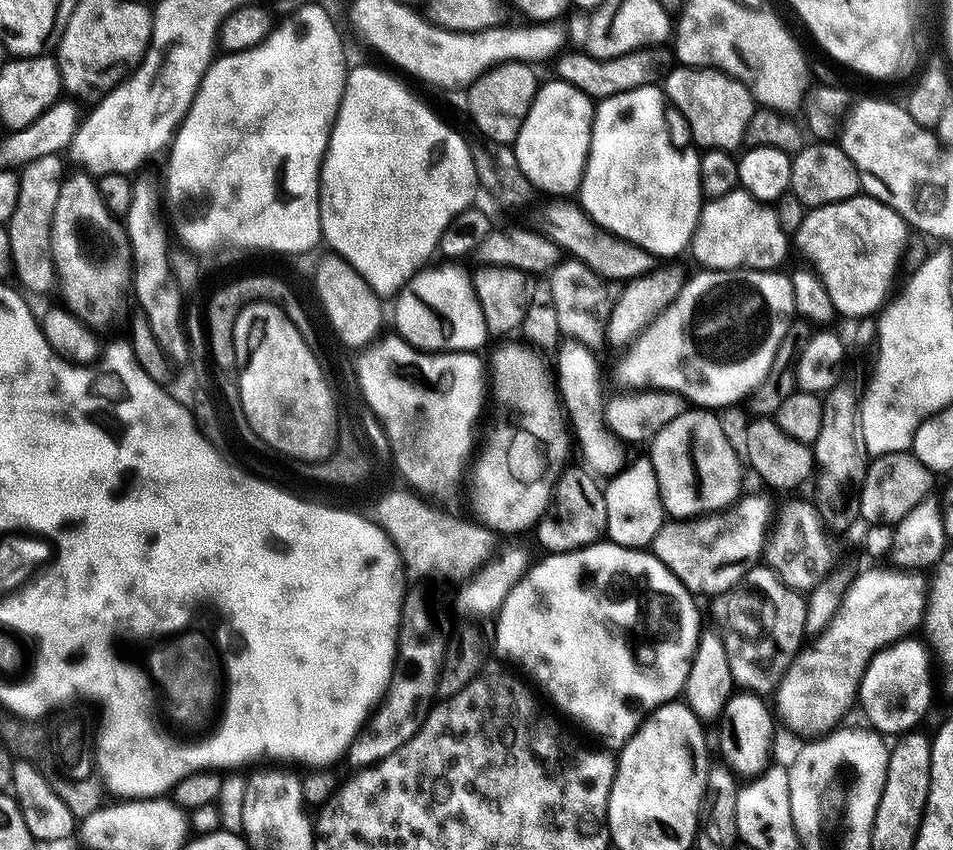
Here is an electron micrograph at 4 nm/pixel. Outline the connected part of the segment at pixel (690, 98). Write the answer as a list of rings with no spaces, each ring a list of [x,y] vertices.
[[[676,66],[664,77],[662,87],[667,103],[671,107],[673,104],[688,119],[688,132],[693,140],[691,143],[697,149],[721,148],[732,152],[744,144],[746,126],[758,105],[741,80],[711,66]]]

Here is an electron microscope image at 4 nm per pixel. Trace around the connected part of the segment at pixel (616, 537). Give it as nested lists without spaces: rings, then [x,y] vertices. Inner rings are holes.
[[[644,458],[644,460],[634,463],[631,461],[619,474],[607,481],[604,496],[607,514],[605,531],[607,539],[623,548],[642,550],[649,547],[666,520],[652,460]]]

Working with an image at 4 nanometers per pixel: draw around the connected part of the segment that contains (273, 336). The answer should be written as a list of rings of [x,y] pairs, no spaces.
[[[257,302],[246,305],[234,322],[234,346],[242,349],[243,357],[238,372],[239,393],[246,420],[259,439],[279,453],[292,460],[325,461],[337,450],[338,427],[336,428],[336,400],[332,397],[333,385],[319,368],[314,354],[295,328],[294,322],[278,305]]]

